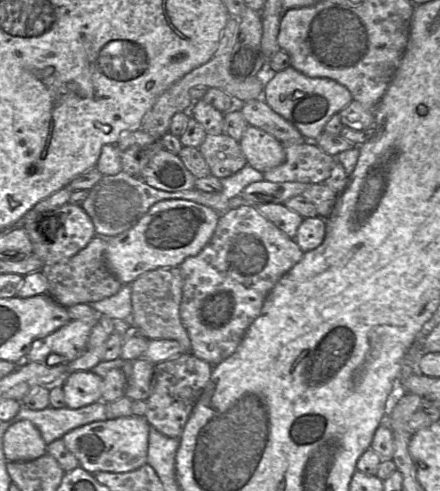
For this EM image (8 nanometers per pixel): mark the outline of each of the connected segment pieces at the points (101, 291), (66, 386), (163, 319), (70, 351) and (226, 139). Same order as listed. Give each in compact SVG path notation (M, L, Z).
M96 235L85 248L73 257L57 264L44 264L41 271L48 280L47 293L64 307L98 302L115 295L121 289L122 283L106 265L106 246L106 239Z
M91 371L70 373L62 384L66 407L79 409L102 400L104 380Z
M179 267L146 272L131 283L130 326L149 340L176 340L184 353L191 352L191 341L180 317L182 275Z
M70 320L51 334L33 341L25 361L50 366L69 363L85 349L94 322Z
M225 133L206 134L198 149L209 166L211 175L218 179L235 174L247 164L239 143Z

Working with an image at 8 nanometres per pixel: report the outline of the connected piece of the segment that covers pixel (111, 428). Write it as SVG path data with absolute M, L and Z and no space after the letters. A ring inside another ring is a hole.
M144 416L121 417L86 424L66 433L62 440L86 471L124 473L147 463L149 429Z

